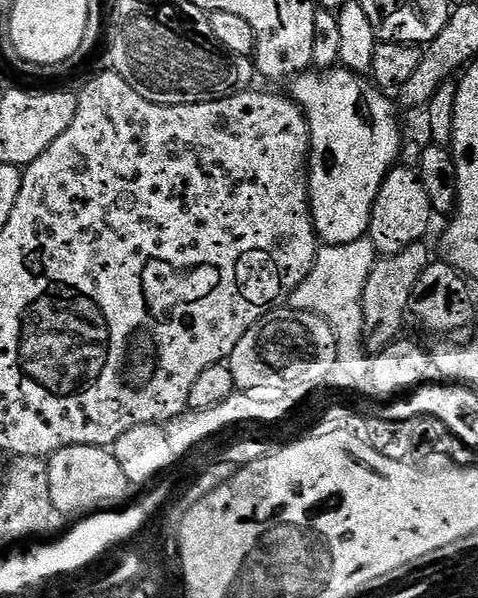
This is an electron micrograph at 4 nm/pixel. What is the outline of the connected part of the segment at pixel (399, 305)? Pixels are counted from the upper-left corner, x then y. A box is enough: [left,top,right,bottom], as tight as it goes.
[362,242,432,352]

